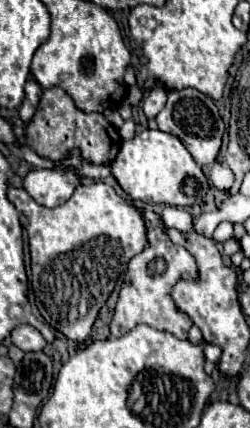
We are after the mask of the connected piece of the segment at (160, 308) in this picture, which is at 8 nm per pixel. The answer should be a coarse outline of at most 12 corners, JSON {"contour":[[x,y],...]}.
{"contour":[[162,228],[128,262],[110,332],[138,324],[186,338],[170,292],[196,282],[196,260]]}

